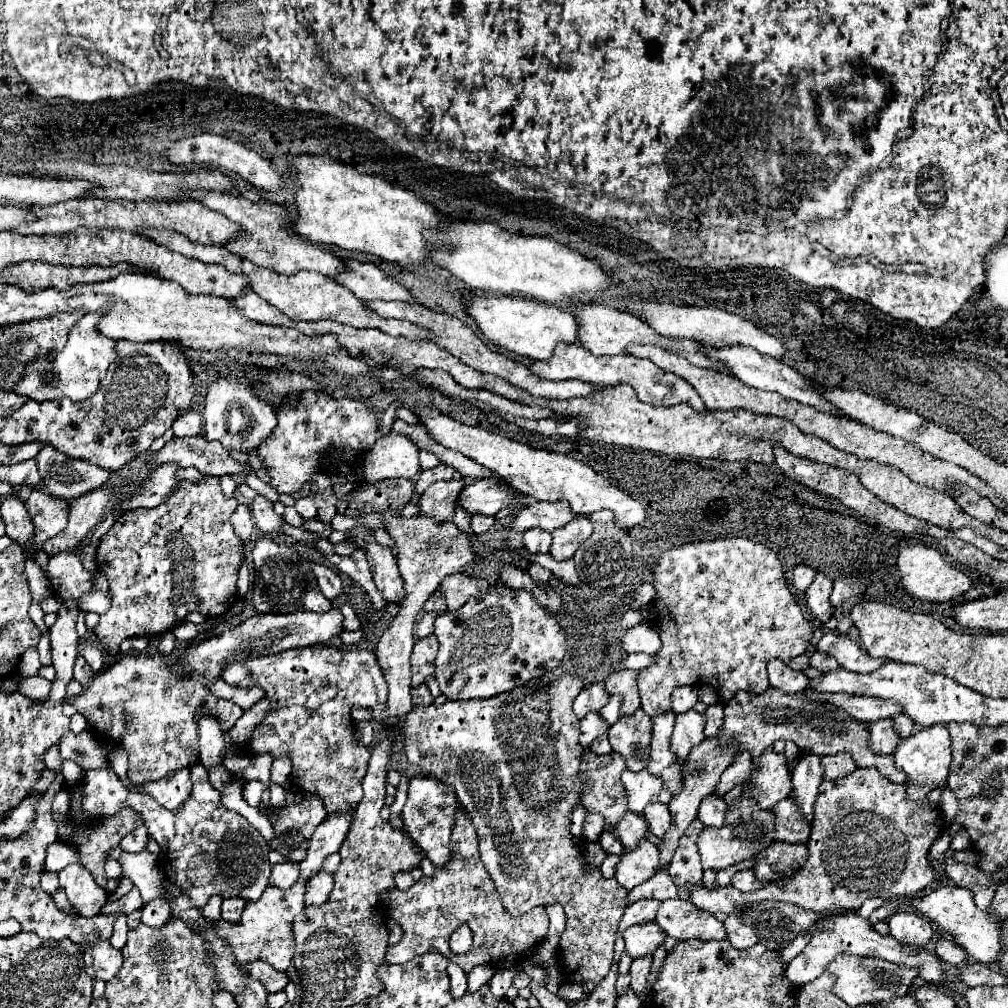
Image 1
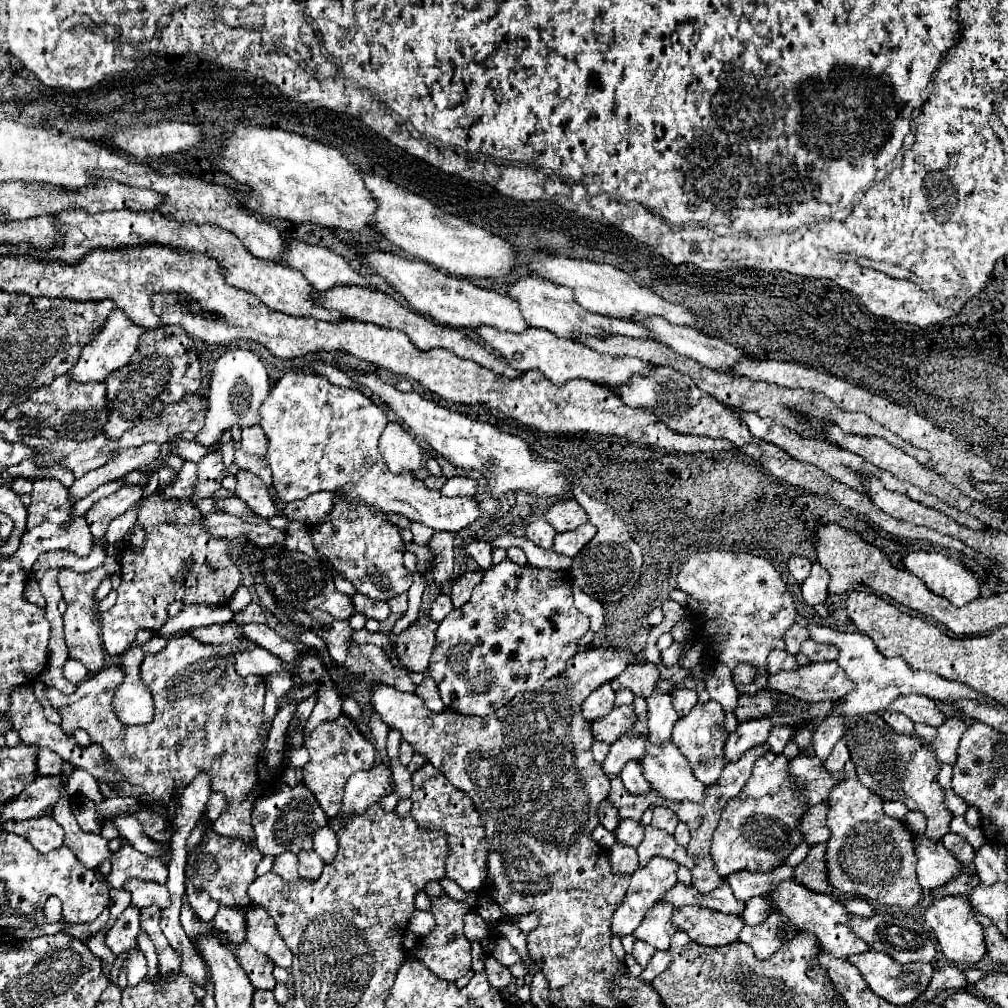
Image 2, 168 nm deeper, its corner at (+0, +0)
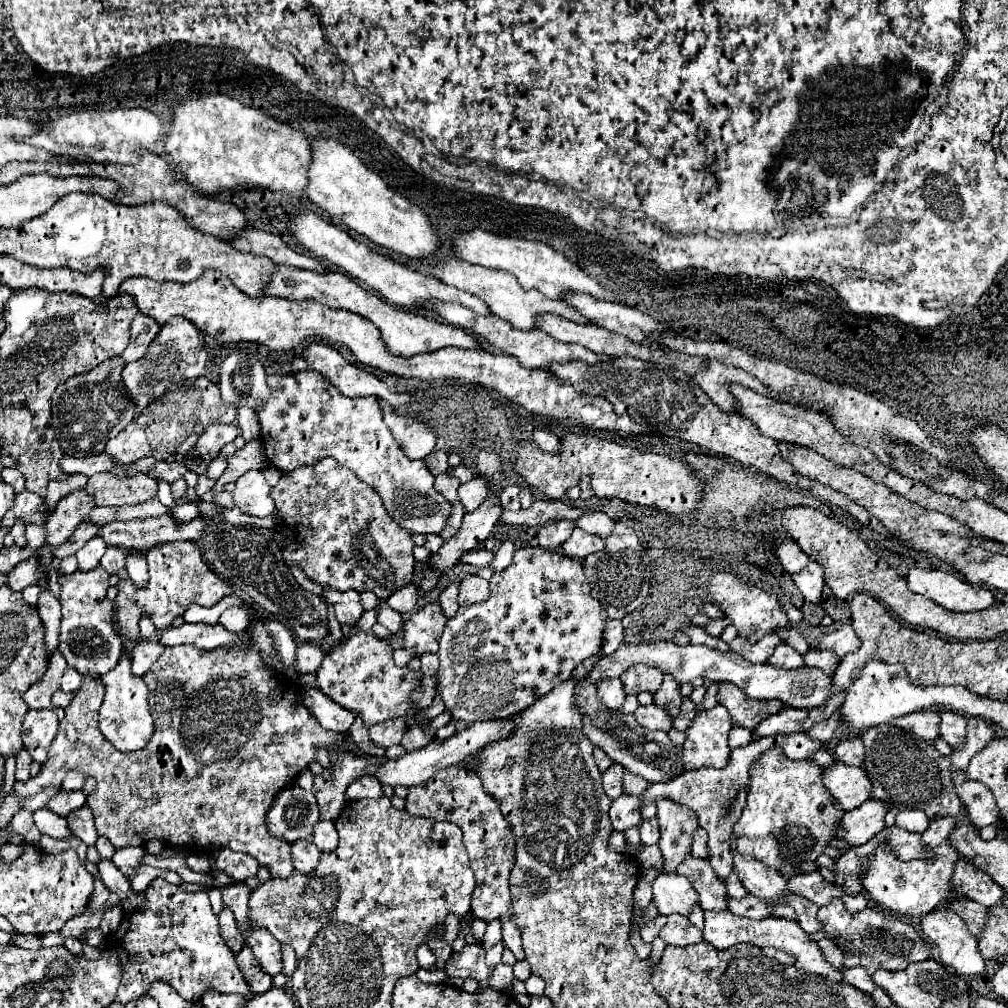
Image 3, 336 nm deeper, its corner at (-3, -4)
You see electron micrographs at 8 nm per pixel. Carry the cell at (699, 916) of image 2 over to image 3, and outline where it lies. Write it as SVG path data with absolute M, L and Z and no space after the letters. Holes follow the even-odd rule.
M707 910L705 912L705 930L703 930L703 940L713 944L717 950L725 950L725 948L731 948L739 942L747 942L747 944L753 944L753 946L759 946L759 948L765 948L765 946L773 946L777 950L785 950L785 952L791 952L797 962L795 966L803 972L813 972L813 974L819 974L819 976L825 976L833 982L843 982L843 974L839 968L833 968L825 956L821 954L819 946L815 942L809 940L809 934L803 932L803 928L795 922L795 920L787 920L787 918L777 918L777 916L769 916L769 918L763 918L763 920L749 920L749 918L741 918L741 916L735 916L735 914L729 914L729 912L711 912Z

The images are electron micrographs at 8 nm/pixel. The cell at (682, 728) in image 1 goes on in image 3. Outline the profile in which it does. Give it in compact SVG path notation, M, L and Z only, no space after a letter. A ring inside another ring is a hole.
M721 704L697 714L691 728L687 730L687 742L683 748L685 770L701 766L723 768L731 752L727 746L731 728L733 724L729 712Z

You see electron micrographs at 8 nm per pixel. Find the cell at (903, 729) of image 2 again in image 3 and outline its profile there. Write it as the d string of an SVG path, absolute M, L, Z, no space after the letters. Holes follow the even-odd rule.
M935 708L913 712L913 714L907 714L903 718L897 718L897 726L901 730L911 732L923 740L939 738L939 722L941 722L941 712Z

